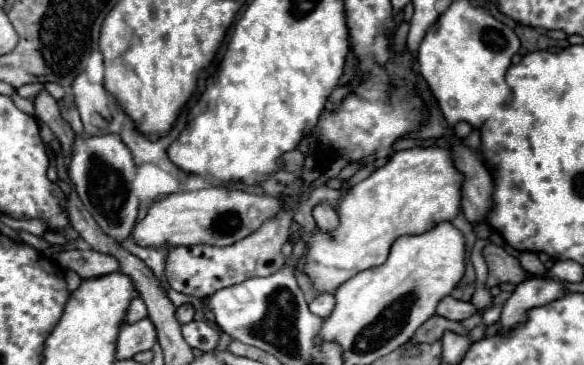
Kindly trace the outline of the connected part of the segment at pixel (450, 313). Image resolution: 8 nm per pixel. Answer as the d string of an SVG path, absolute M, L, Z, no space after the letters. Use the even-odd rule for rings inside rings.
M452 296L442 298L440 304L438 304L438 310L436 310L438 316L444 316L448 320L466 320L474 312L476 310L470 310L470 302L460 302L460 300L452 298Z

